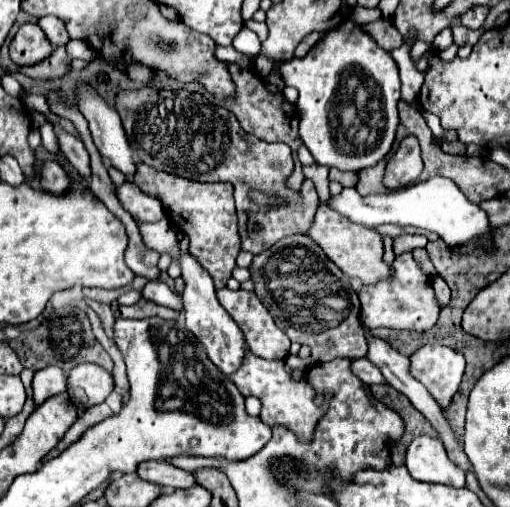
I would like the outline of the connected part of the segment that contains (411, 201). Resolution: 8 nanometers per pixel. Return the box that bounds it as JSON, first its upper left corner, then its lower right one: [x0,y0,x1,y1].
[330,177,494,247]

